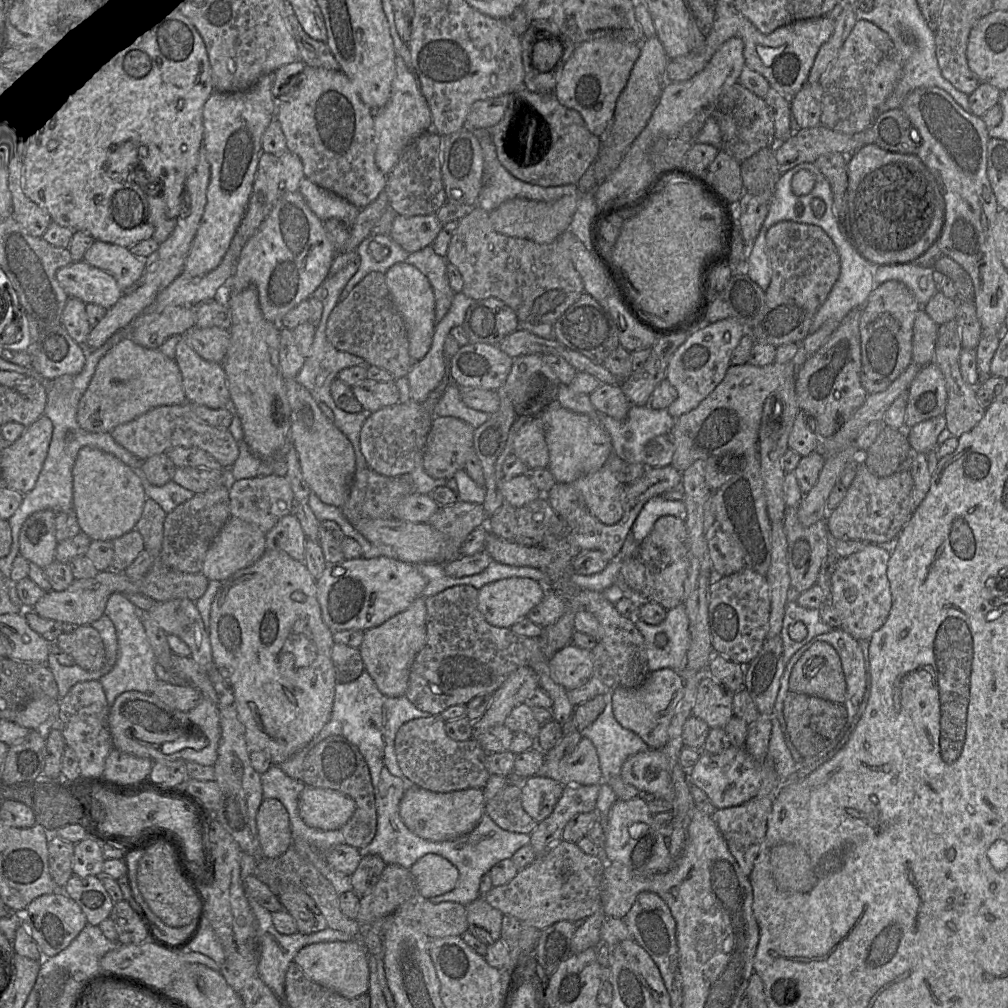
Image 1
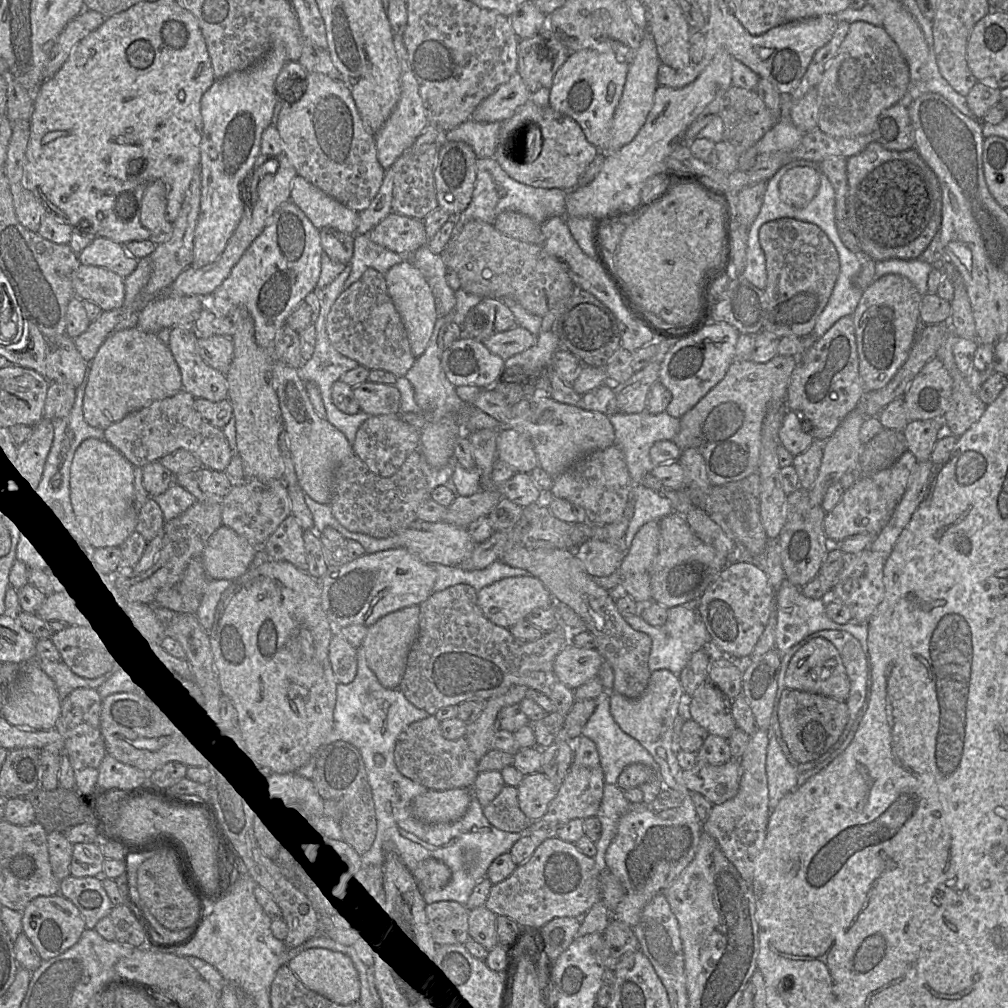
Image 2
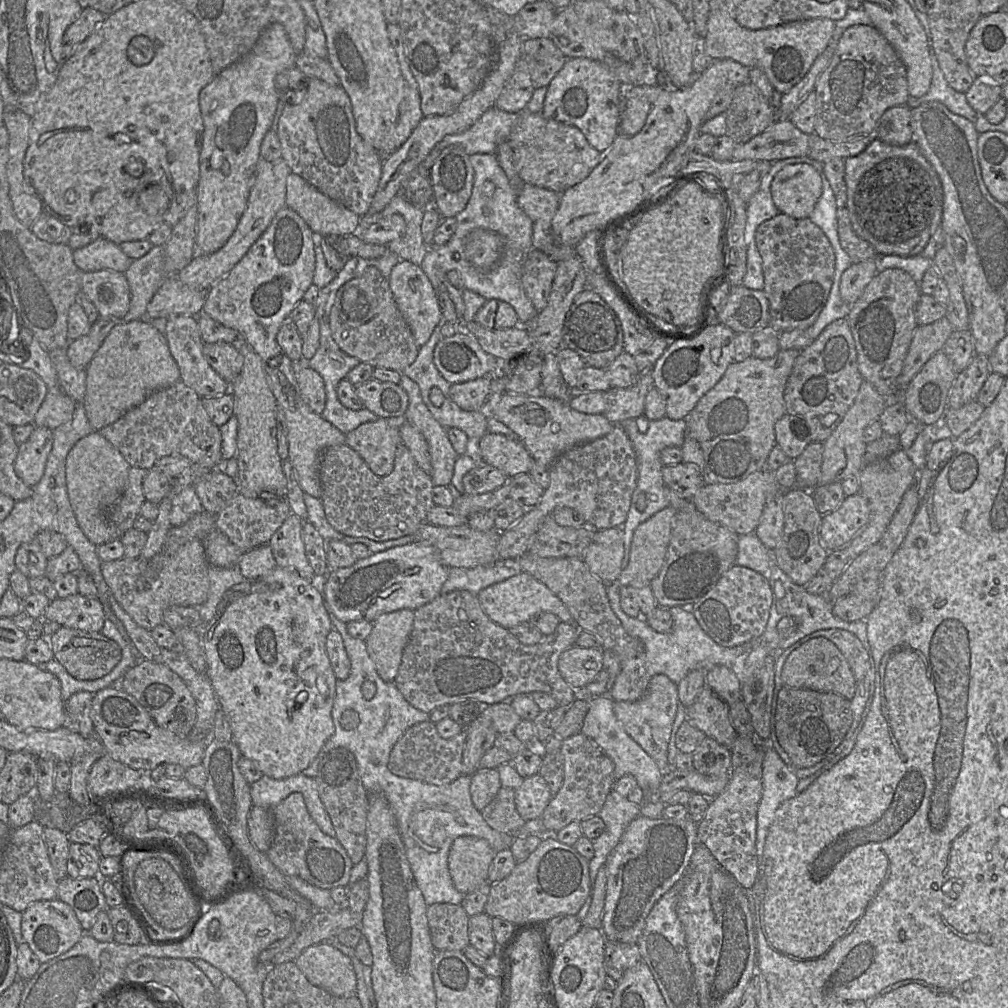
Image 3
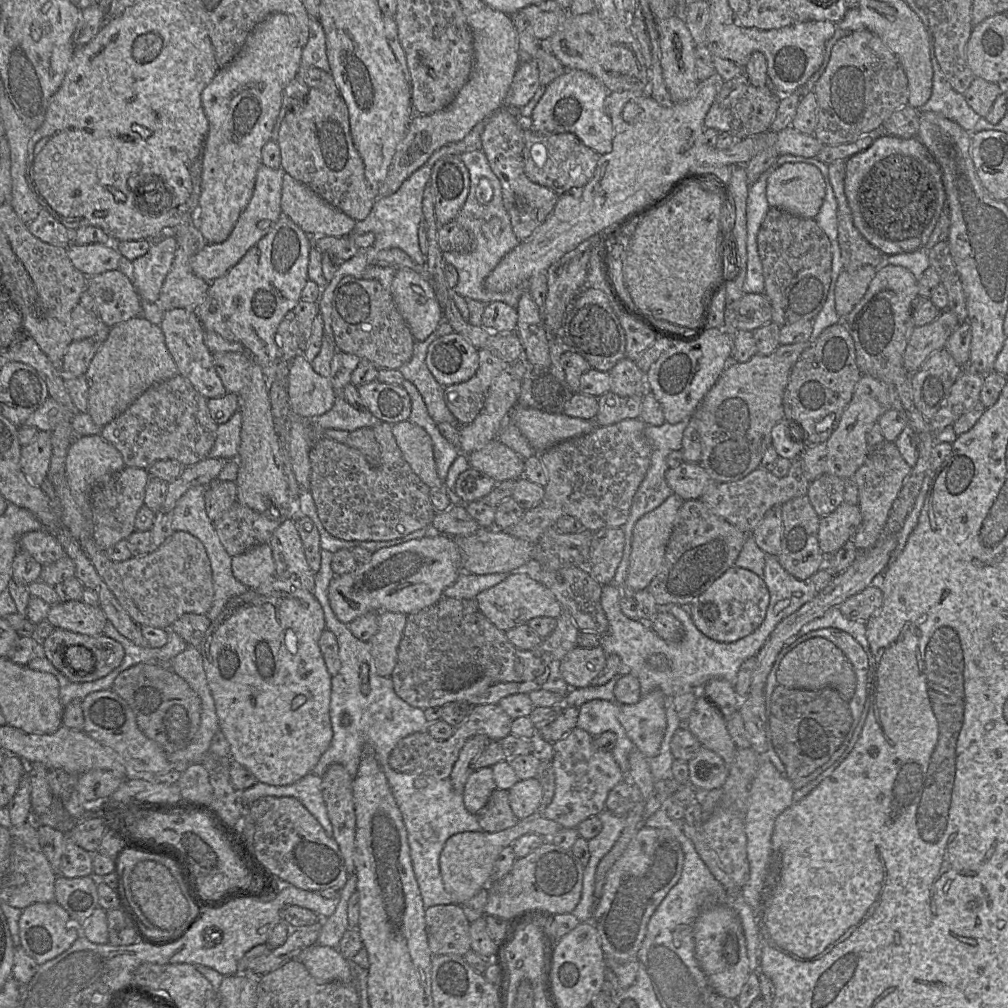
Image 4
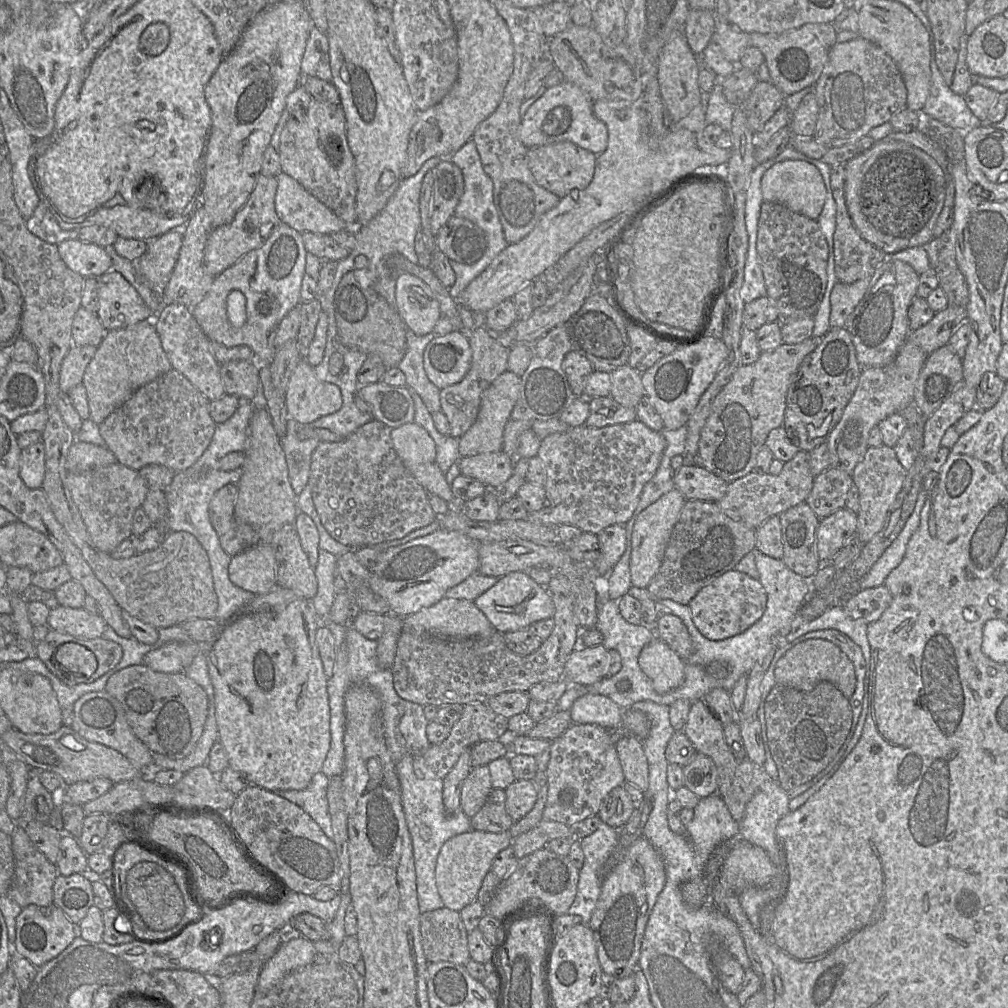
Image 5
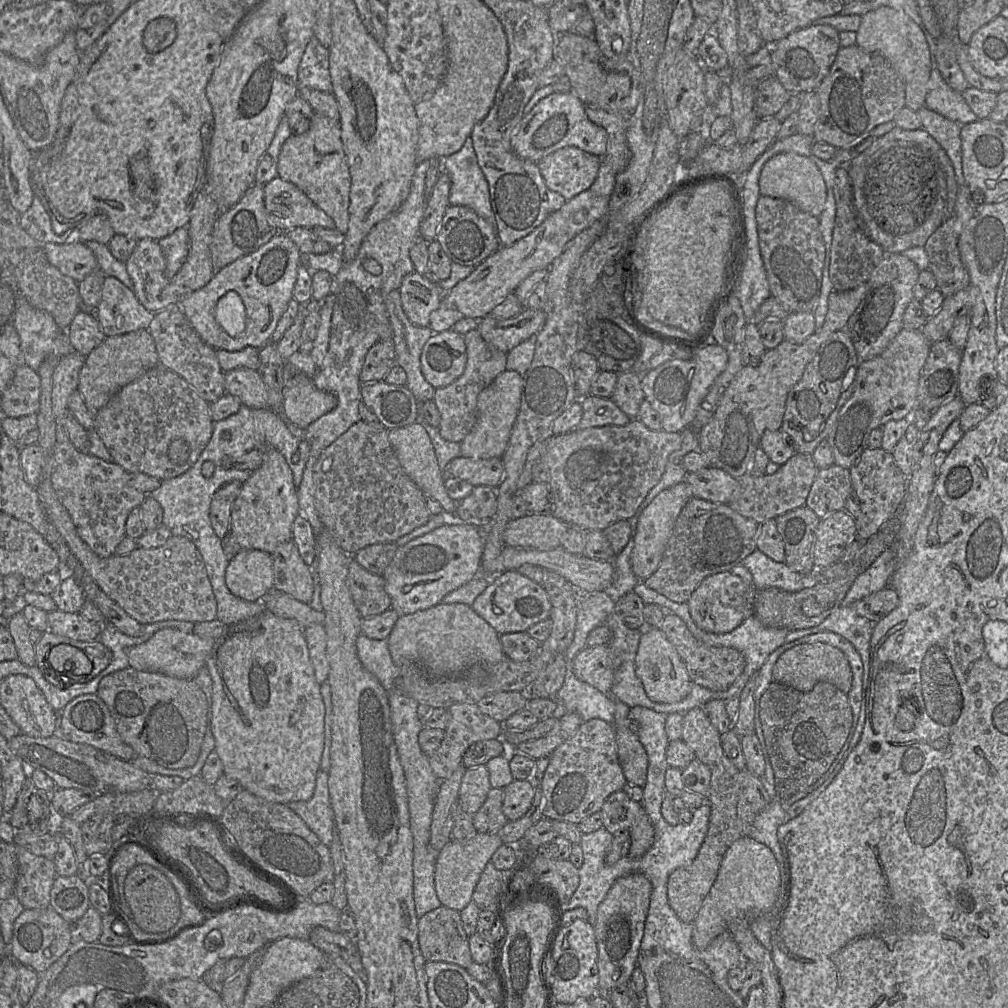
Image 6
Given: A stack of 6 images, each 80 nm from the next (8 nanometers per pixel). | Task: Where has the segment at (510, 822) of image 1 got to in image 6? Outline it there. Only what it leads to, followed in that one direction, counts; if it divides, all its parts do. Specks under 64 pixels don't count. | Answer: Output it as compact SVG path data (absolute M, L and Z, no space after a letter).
M490 789L480 809L472 816L473 825L478 833L496 834L507 822L502 812L503 789Z

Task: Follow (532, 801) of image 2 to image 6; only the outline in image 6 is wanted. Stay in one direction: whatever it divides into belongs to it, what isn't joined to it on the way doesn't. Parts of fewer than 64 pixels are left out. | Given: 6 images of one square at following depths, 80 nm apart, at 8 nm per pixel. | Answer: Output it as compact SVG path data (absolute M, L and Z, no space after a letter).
M513 780L503 788L502 812L508 821L521 818L531 807L535 787L529 780Z

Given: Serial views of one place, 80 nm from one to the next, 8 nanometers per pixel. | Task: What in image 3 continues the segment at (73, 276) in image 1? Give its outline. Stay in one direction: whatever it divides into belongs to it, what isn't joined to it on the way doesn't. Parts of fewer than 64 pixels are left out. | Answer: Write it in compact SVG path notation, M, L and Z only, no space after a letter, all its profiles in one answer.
M103 269L83 272L81 293L95 305L99 317L122 321L130 305L130 289L124 273Z

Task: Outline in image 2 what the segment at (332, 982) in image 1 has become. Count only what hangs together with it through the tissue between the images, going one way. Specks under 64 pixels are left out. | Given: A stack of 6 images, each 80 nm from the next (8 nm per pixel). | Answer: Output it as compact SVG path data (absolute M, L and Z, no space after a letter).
M308 948L291 959L288 965L306 987L338 1004L349 1004L360 998L360 980L356 966L348 955L340 951Z

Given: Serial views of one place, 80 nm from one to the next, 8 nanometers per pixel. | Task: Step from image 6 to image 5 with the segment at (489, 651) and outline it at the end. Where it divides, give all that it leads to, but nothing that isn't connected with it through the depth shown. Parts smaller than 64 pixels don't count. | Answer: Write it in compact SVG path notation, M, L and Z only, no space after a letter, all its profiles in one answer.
M443 597L434 605L403 618L402 633L411 635L441 635L452 638L489 638L497 632L474 602Z

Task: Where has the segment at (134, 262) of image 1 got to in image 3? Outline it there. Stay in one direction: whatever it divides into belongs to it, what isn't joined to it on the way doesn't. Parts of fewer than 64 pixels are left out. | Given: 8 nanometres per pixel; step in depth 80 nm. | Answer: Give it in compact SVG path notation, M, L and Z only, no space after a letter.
M103 237L97 238L82 248L73 250L73 260L83 272L108 269L125 273L132 262L119 245Z

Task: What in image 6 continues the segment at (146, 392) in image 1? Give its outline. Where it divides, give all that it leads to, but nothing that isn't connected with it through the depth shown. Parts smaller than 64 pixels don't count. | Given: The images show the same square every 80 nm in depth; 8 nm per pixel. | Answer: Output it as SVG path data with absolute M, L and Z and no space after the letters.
M148 329L105 337L98 347L85 356L79 374L78 391L90 415L95 417L117 391L158 364L155 343Z

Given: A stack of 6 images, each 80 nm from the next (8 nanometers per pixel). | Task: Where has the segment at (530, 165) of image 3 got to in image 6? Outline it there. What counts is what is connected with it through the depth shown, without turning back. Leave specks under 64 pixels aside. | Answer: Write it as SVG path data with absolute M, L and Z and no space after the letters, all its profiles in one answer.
M567 146L546 155L536 164L548 189L569 200L592 185L600 157Z

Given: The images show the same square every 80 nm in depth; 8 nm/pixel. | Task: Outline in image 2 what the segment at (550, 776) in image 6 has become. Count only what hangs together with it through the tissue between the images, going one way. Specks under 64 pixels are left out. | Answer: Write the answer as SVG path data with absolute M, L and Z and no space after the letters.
M572 762L546 813L539 820L533 821L524 834L528 834L538 846L544 840L556 837L558 830L571 820L596 816L602 801L604 785L601 766L585 767Z

